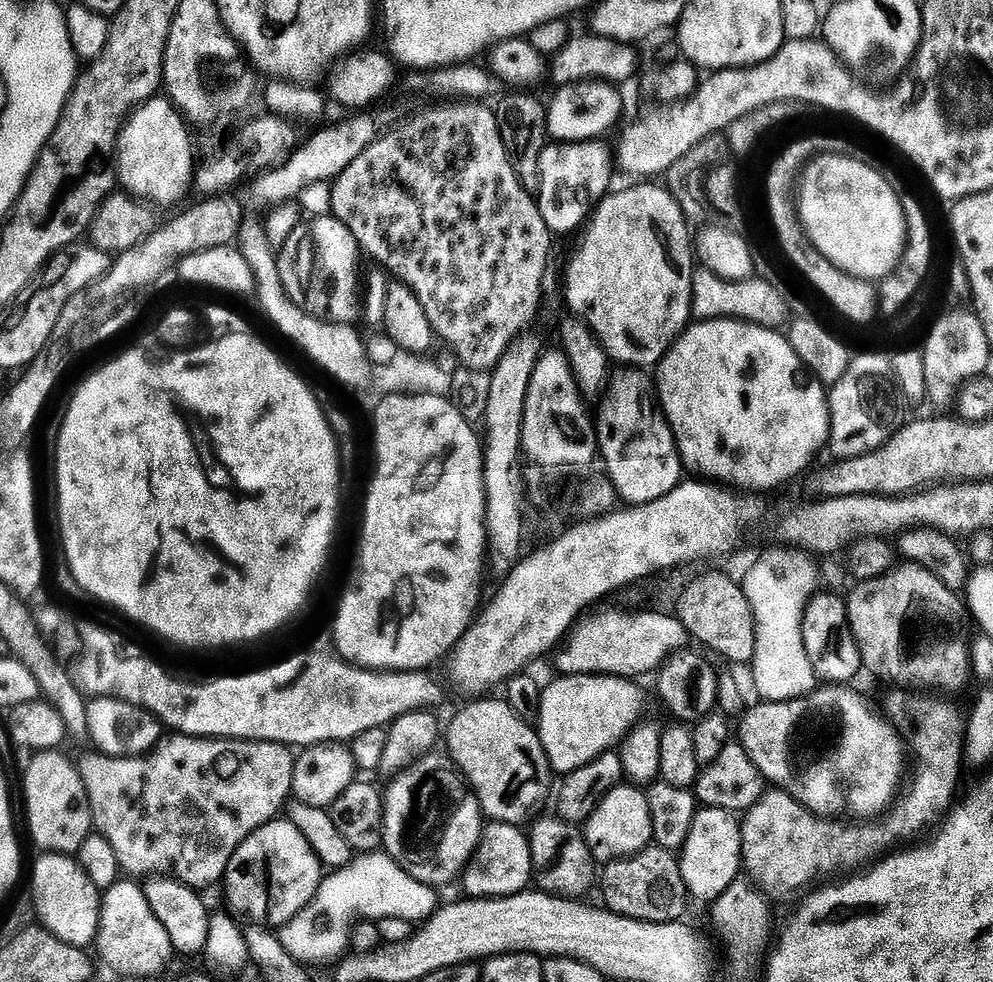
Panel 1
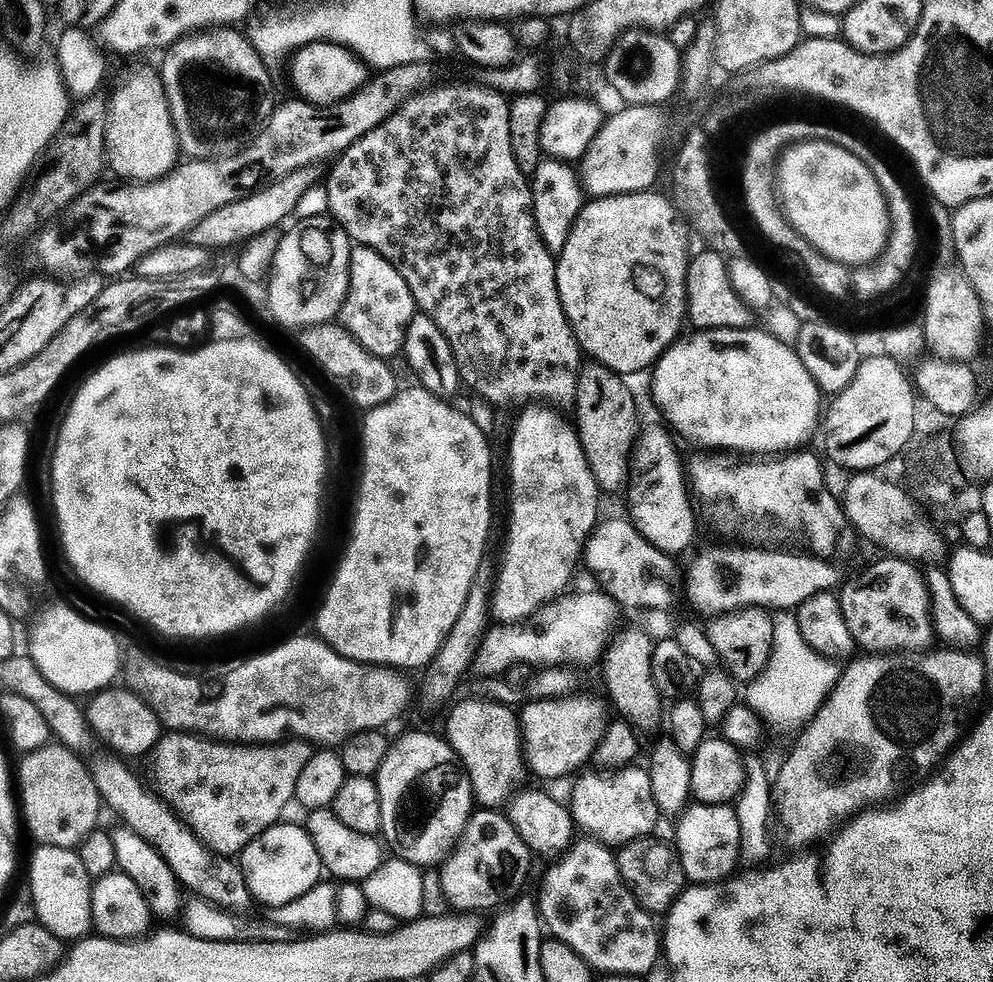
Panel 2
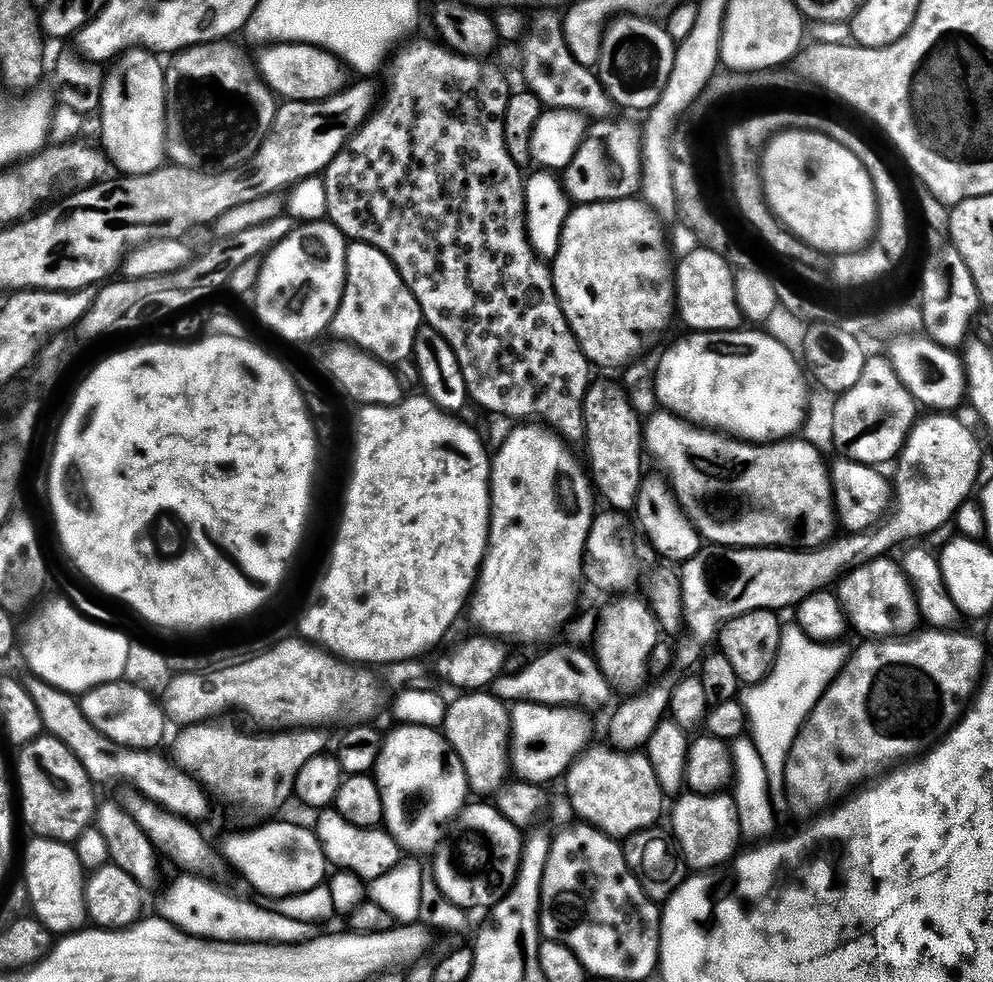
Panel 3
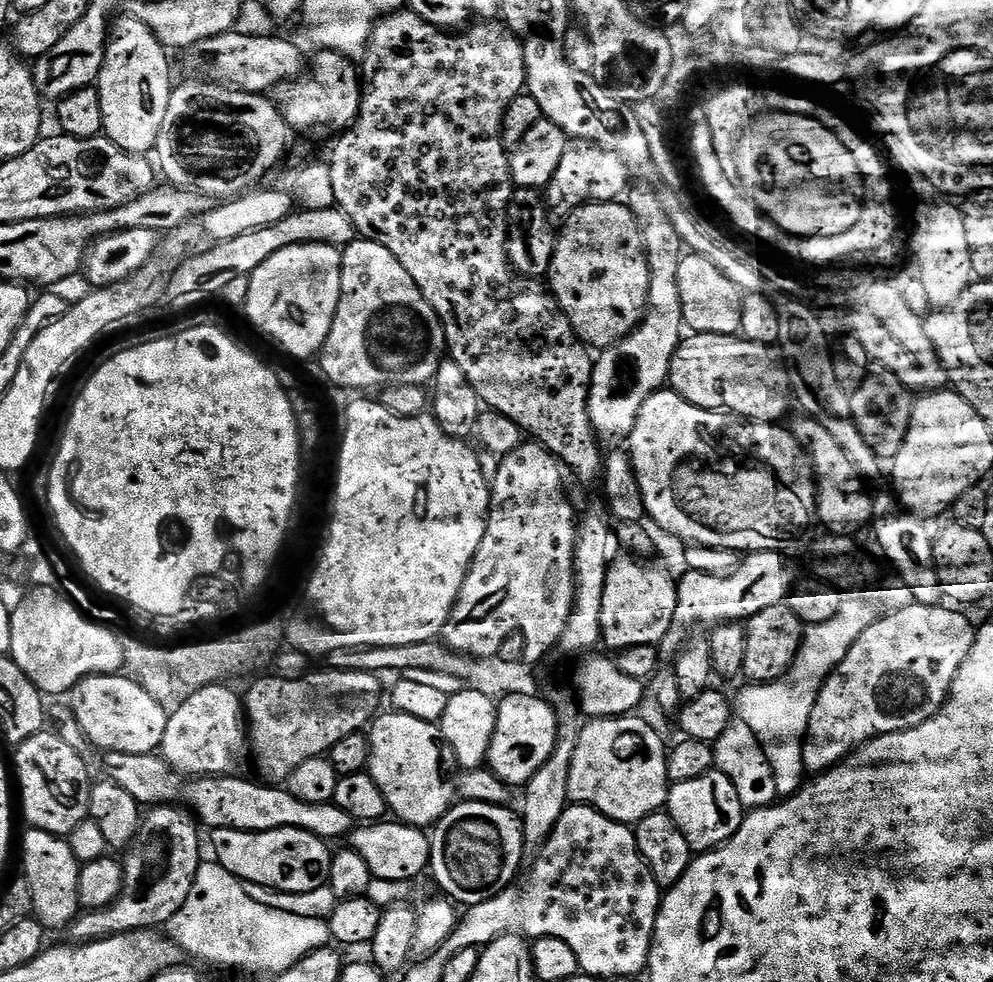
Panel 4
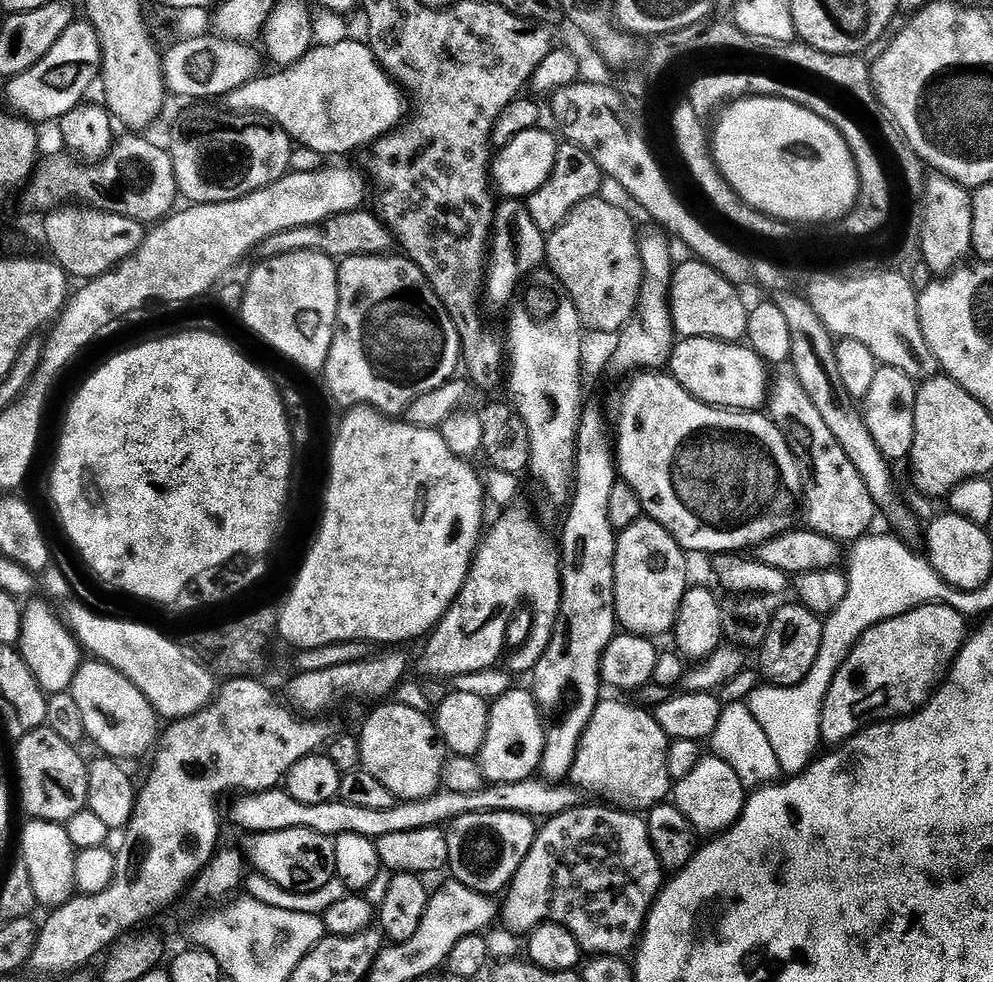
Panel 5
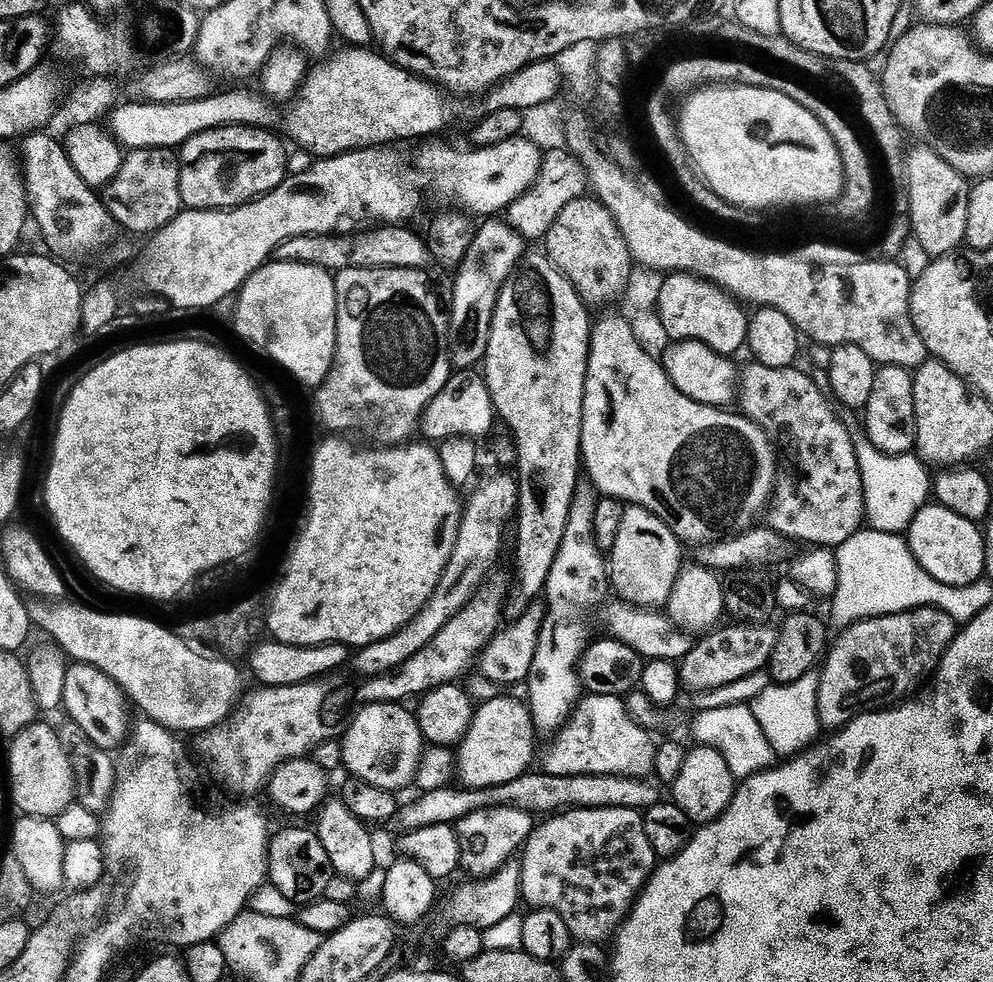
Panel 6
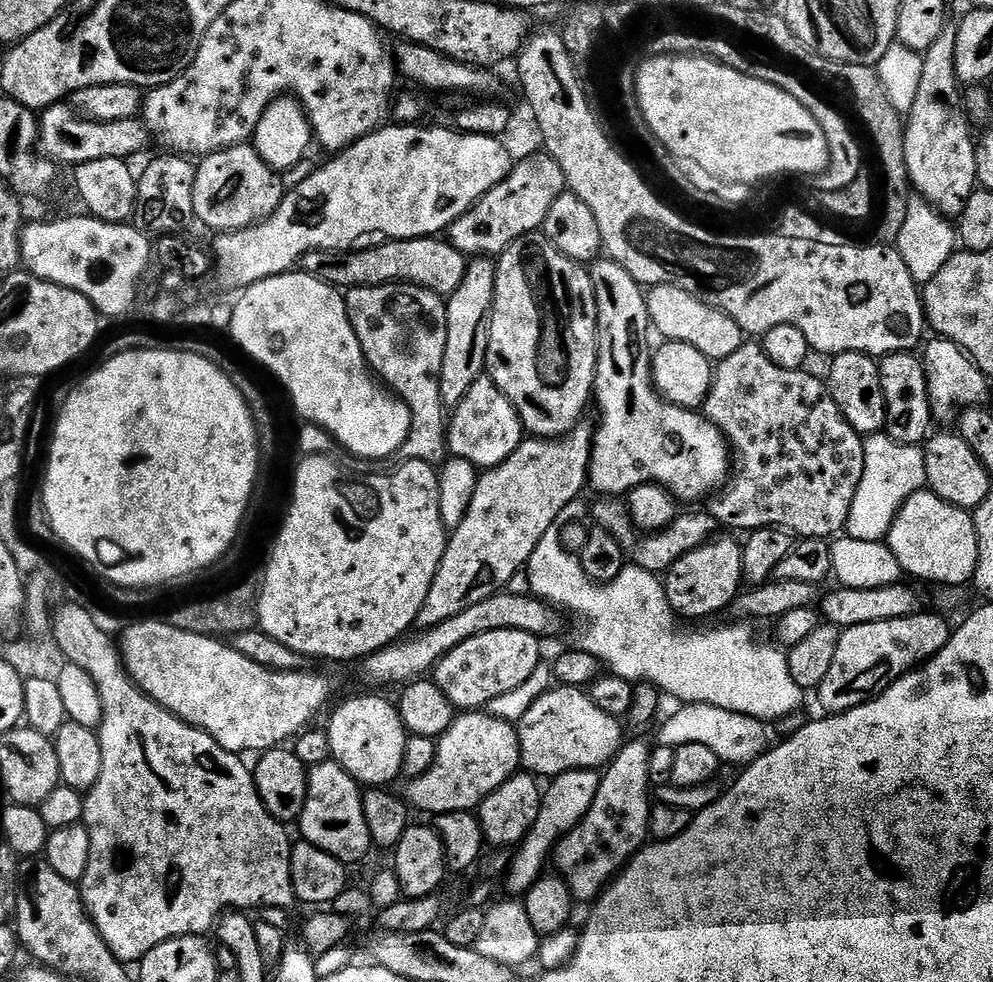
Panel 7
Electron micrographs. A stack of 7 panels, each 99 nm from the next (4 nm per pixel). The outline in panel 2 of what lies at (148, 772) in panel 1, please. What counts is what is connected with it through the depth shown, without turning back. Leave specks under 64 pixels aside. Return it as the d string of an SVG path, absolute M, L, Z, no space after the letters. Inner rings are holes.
M172 732L154 749L156 768L160 771L154 788L160 800L174 809L176 816L208 849L236 858L267 828L281 823L280 815L296 799L298 774L302 774L302 766L313 755L307 743L293 739L249 746Z

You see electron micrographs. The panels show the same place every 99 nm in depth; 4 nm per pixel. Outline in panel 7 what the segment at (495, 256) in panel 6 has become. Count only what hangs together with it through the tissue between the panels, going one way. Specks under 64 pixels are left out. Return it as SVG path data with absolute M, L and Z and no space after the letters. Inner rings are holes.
M475 257L468 263L462 285L447 299L446 350L443 351L443 364L438 376L439 392L445 407L457 407L475 380L485 373L488 360L487 320L492 311L495 285L496 264L487 257Z

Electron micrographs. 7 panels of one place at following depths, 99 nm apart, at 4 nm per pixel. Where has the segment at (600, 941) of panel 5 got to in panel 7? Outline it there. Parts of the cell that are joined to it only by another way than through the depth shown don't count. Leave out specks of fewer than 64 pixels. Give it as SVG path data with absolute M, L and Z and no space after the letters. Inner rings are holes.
M629 739L617 752L615 760L607 765L606 771L600 777L598 794L590 806L590 810L582 818L582 822L574 830L563 836L554 849L555 871L563 876L577 901L595 901L596 897L624 871L624 865L649 843L648 819L653 810L650 800L650 785L648 774L650 768L650 754L652 748L644 740Z

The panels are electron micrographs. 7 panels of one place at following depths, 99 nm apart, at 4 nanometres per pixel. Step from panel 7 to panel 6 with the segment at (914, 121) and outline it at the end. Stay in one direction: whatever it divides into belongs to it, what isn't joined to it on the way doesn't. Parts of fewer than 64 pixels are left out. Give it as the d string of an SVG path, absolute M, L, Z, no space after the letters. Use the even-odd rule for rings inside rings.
M920 144L917 148L909 147L906 152L906 163L910 190L910 216L915 239L919 240L920 245L932 258L957 251L967 238L969 177L959 172L944 157L943 151L935 152L928 144Z

